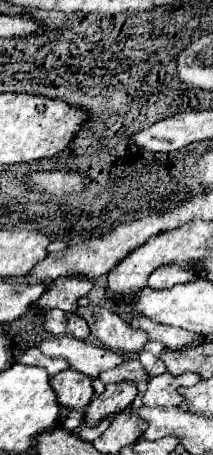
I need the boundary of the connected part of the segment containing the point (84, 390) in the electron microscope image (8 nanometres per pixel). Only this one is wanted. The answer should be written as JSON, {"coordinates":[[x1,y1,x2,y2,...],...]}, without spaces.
{"coordinates":[[74,369,60,371,50,379,50,383,58,403,68,409,80,411,92,401,92,395,94,395,92,381,86,375,80,375,80,371,74,371]]}

